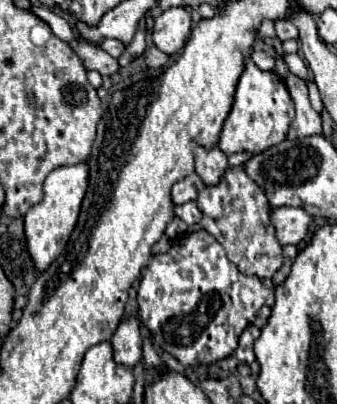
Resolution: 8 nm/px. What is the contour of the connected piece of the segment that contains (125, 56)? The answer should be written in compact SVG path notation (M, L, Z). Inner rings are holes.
M139 23L139 29L137 30L137 33L135 34L135 37L129 45L125 47L124 53L119 57L118 63L119 67L124 67L127 64L129 64L133 57L139 57L141 56L146 48L146 30L144 23Z

